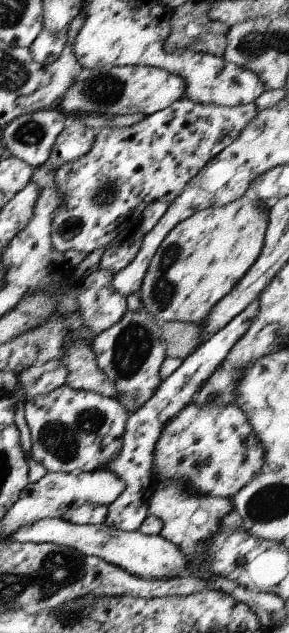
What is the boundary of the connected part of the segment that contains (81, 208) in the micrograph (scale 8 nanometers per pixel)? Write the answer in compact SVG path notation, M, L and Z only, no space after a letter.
M181 97L177 102L171 104L170 107L157 111L148 117L145 117L140 122L137 122L131 126L126 127L103 127L97 131L94 143L87 151L85 156L80 156L77 160L70 163L62 164L57 170L55 170L54 181L56 188L62 197L62 203L59 208L56 208L54 217L52 218L52 245L54 249L62 255L67 250L76 250L78 252L85 252L85 254L92 253L99 249L106 247L114 238L119 236L119 232L133 232L133 228L137 228L142 222L142 212L154 202L165 201L172 203L187 186L187 183L212 159L219 154L223 149L226 149L231 142L237 140L238 136L242 133L242 130L246 127L247 123L250 123L254 116L258 113L258 108L255 103L249 103L246 105L239 105L236 107L222 107L219 105L202 105L192 100Z

